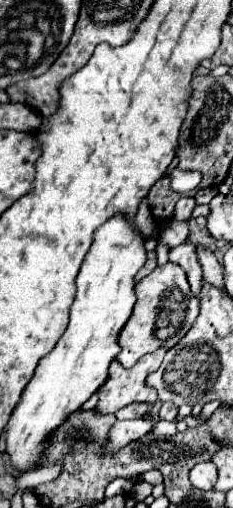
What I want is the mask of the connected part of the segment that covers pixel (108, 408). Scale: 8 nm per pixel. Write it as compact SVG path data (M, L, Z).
M157 349L141 357L131 369L123 369L119 361L113 361L109 367L109 379L99 391L97 413L117 413L131 403L149 403L157 401L157 391L145 385L145 379L153 369L157 369L165 357L167 349Z

